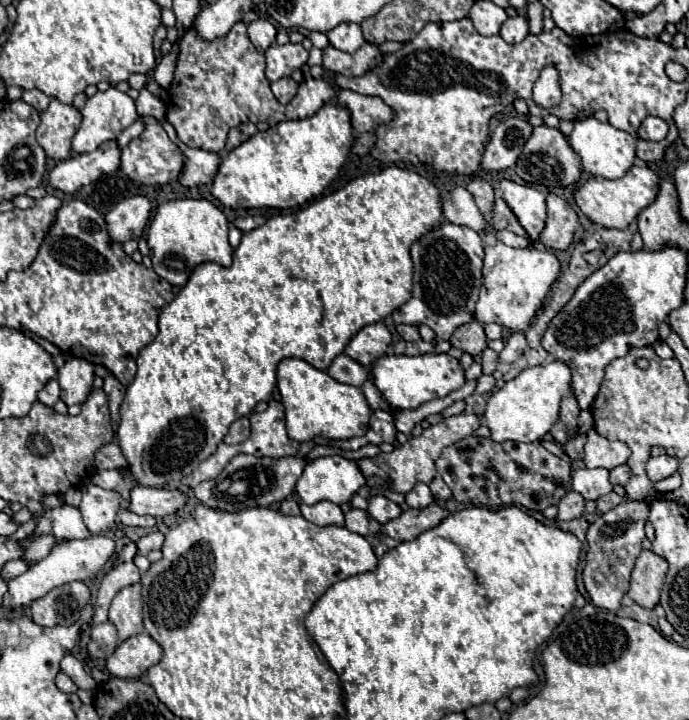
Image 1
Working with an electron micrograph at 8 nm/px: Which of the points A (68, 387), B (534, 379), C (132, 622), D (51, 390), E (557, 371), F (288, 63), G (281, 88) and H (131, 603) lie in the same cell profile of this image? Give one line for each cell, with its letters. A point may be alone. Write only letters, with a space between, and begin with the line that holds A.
A
B E
C H
D
F
G

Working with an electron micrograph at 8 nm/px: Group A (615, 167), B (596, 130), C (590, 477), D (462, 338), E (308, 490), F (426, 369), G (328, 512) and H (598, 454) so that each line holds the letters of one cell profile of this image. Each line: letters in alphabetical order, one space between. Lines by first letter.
A B
C
D
E
F
G
H

